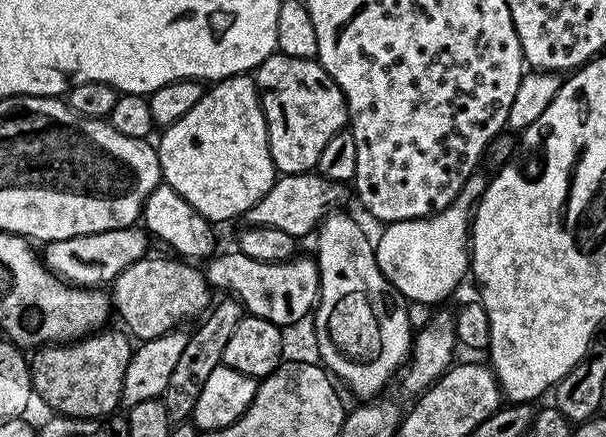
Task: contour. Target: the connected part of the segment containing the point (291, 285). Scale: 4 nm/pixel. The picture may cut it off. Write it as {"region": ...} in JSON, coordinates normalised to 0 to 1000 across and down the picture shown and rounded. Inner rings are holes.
{"region":[[[384,570],[384,574],[368,577],[366,584],[363,579],[353,581],[337,604],[335,618],[338,641],[343,643],[347,659],[358,664],[360,657],[365,670],[383,670],[389,682],[396,684],[399,705],[409,719],[434,725],[434,735],[447,735],[460,751],[475,753],[482,739],[493,737],[503,719],[505,728],[518,709],[530,670],[530,627],[523,613],[521,590],[497,590],[469,593],[465,602],[436,602],[408,588],[394,570]]]}

